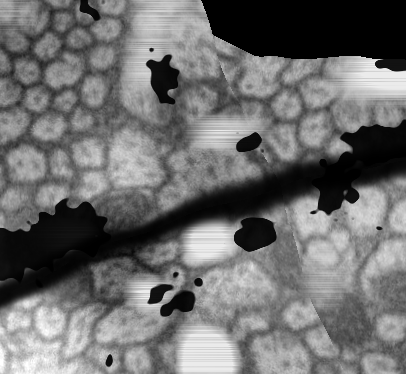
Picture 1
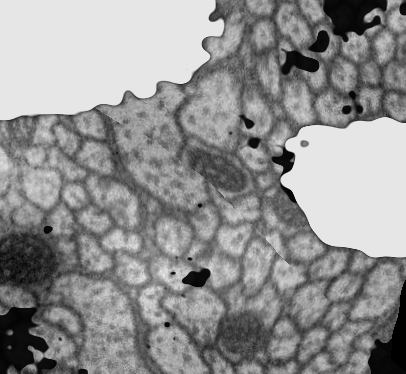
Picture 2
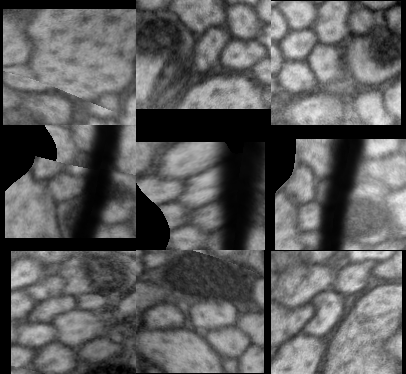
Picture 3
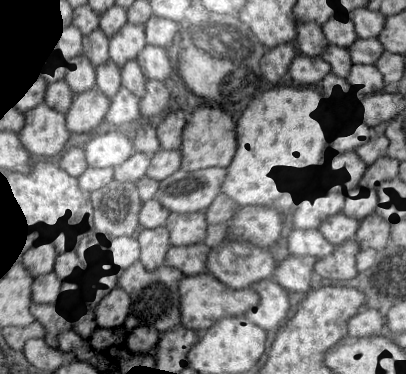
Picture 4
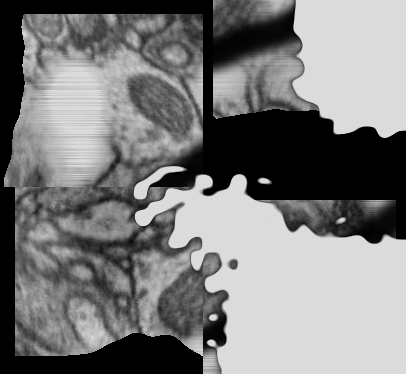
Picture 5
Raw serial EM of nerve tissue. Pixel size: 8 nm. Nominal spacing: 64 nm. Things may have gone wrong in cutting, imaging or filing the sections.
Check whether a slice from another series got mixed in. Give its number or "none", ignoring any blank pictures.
5

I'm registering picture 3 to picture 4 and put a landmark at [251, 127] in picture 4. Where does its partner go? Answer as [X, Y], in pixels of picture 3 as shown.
[40, 32]

